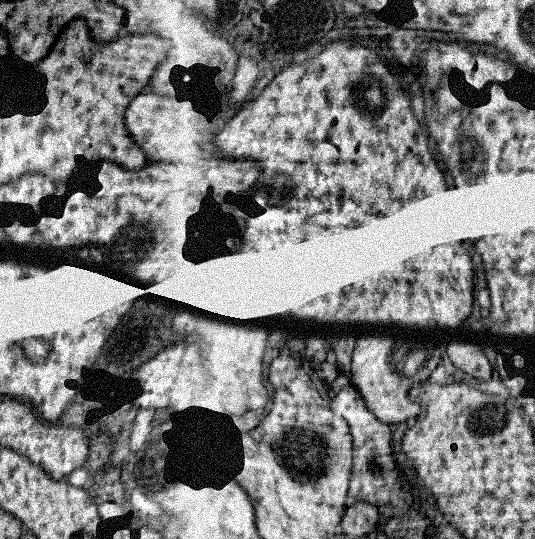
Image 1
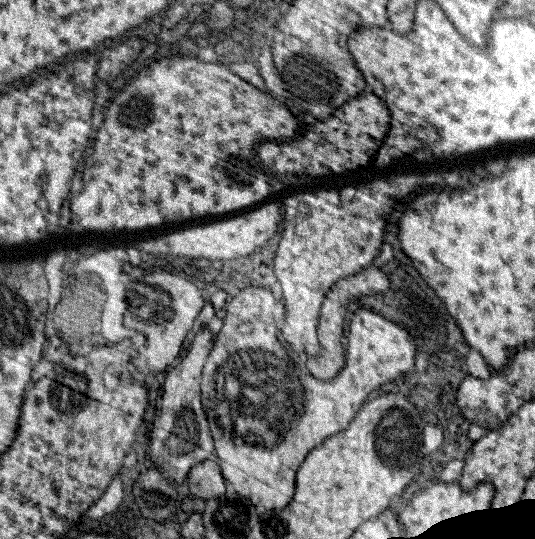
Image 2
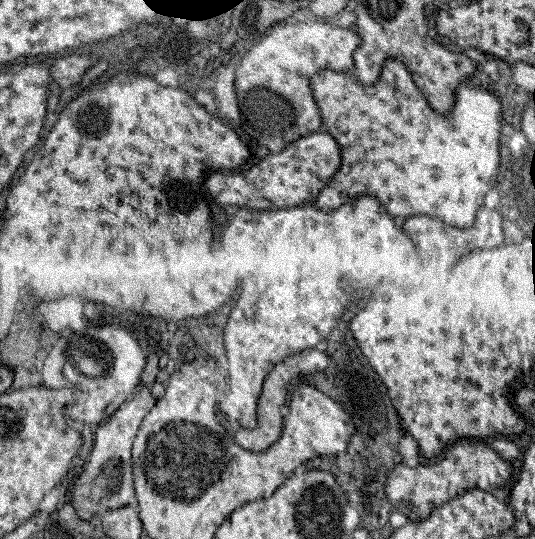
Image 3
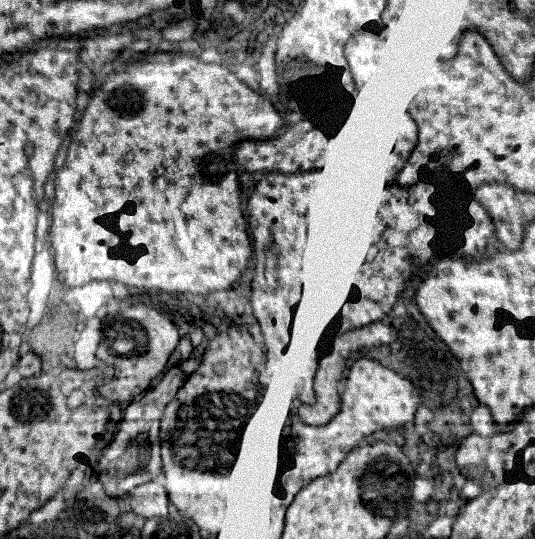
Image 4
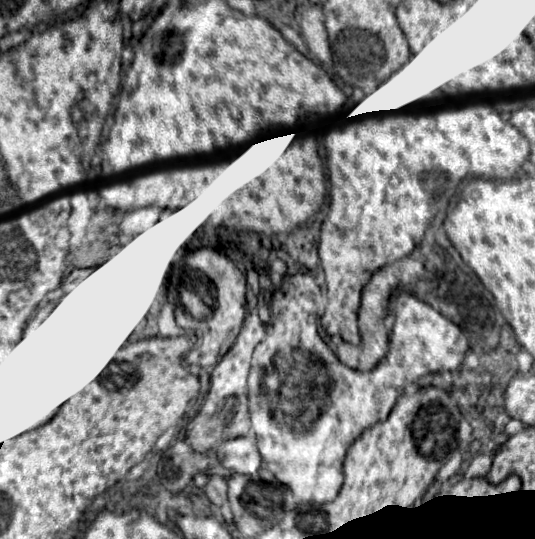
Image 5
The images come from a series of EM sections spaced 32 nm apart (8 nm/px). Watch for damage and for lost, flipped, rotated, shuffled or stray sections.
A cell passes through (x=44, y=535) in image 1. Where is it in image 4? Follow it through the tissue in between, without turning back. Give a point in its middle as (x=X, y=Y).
(x=502, y=517)

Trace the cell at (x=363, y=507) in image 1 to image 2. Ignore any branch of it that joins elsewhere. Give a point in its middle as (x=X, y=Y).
(x=206, y=482)

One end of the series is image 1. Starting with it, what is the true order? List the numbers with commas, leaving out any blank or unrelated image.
1, 5, 3, 4, 2

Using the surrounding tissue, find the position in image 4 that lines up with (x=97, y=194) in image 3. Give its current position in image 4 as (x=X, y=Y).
(x=136, y=172)

